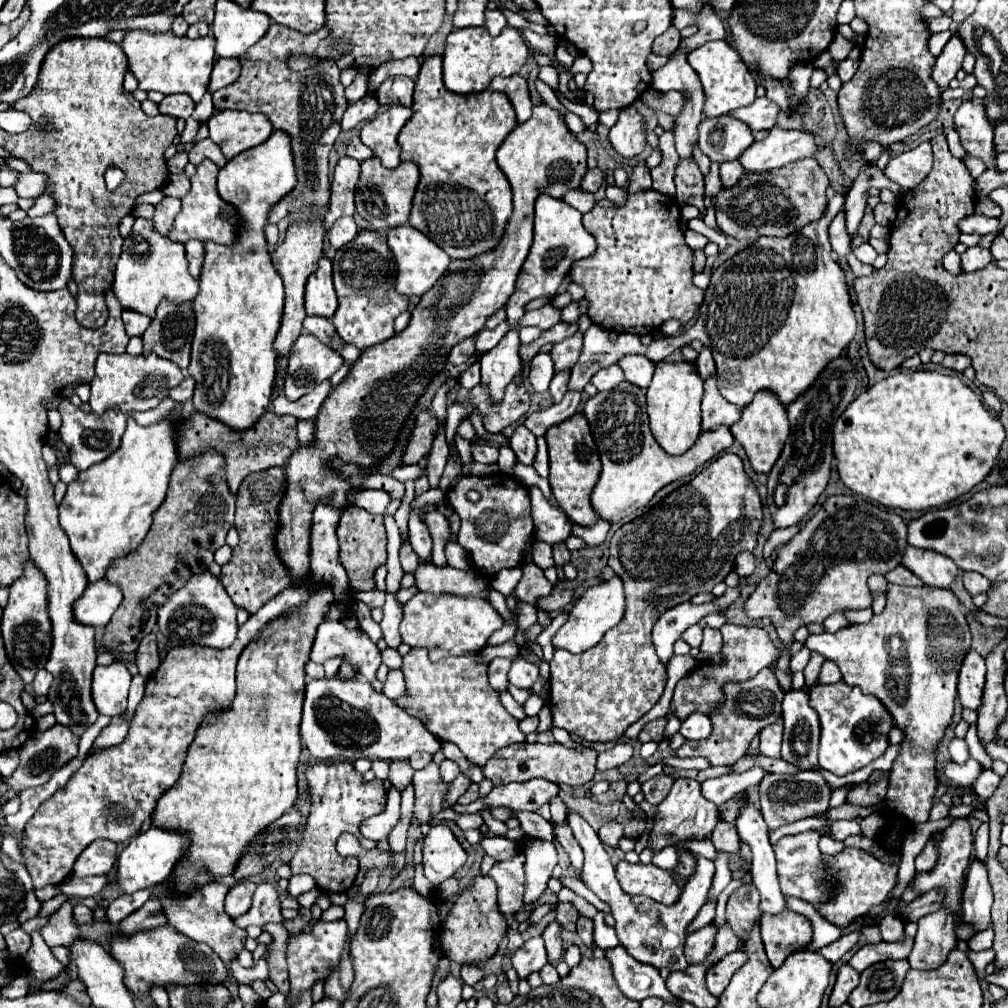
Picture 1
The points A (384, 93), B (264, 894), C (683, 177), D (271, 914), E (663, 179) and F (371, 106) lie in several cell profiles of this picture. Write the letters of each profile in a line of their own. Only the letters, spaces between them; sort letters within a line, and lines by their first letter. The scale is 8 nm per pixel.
A
B D
C
E
F

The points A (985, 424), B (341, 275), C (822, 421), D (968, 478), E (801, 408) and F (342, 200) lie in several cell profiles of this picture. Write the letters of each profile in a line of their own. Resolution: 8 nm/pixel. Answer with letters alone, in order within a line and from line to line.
A D
B
C E
F

